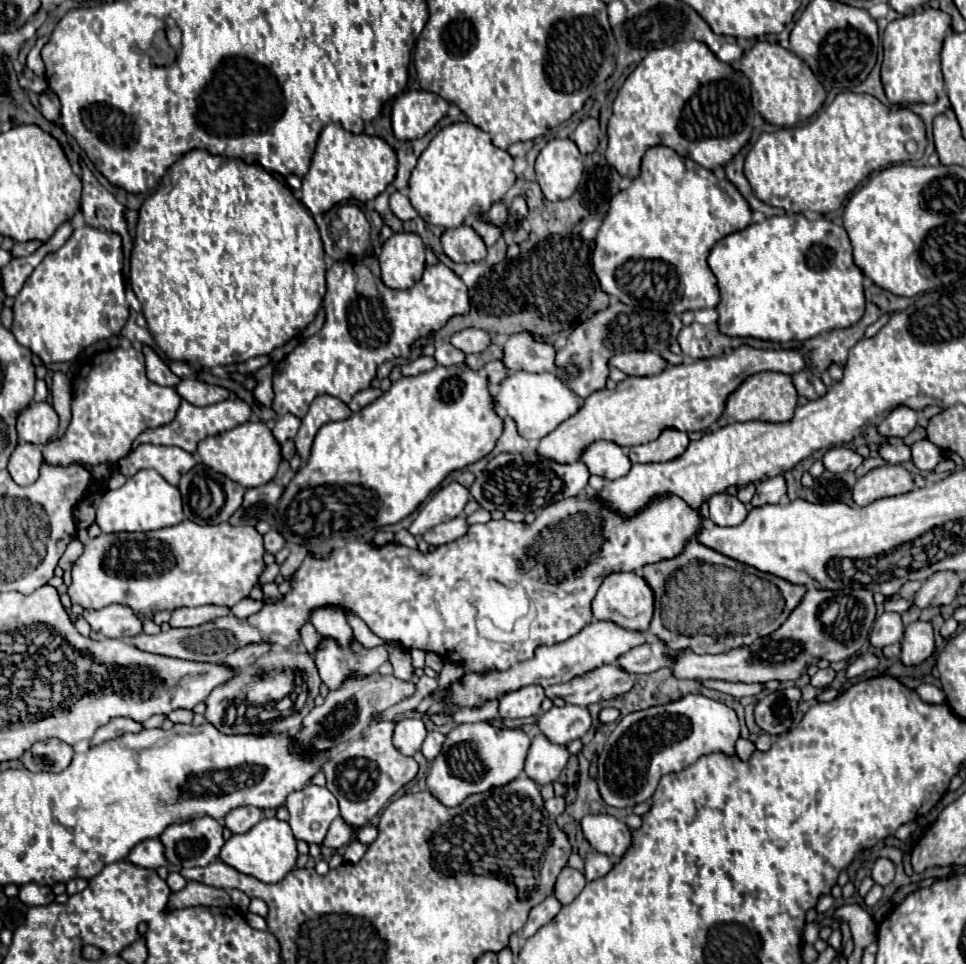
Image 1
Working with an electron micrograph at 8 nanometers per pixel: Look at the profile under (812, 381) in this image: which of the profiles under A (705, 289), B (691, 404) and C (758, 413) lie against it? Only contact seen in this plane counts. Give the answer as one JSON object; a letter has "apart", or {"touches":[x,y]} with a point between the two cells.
{"A":"apart","B":{"touches":[799,371]},"C":{"touches":[794,386]}}

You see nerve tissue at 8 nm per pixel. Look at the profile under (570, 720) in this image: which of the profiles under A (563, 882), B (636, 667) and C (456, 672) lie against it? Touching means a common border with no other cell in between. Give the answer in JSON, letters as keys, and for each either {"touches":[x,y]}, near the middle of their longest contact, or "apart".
{"A":"apart","B":"apart","C":"apart"}

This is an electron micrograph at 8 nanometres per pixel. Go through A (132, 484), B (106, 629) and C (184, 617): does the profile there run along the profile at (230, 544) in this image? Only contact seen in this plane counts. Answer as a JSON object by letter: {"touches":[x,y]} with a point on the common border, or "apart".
{"A":{"touches":[142,531]},"B":{"touches":[120,605]},"C":{"touches":[202,605]}}

